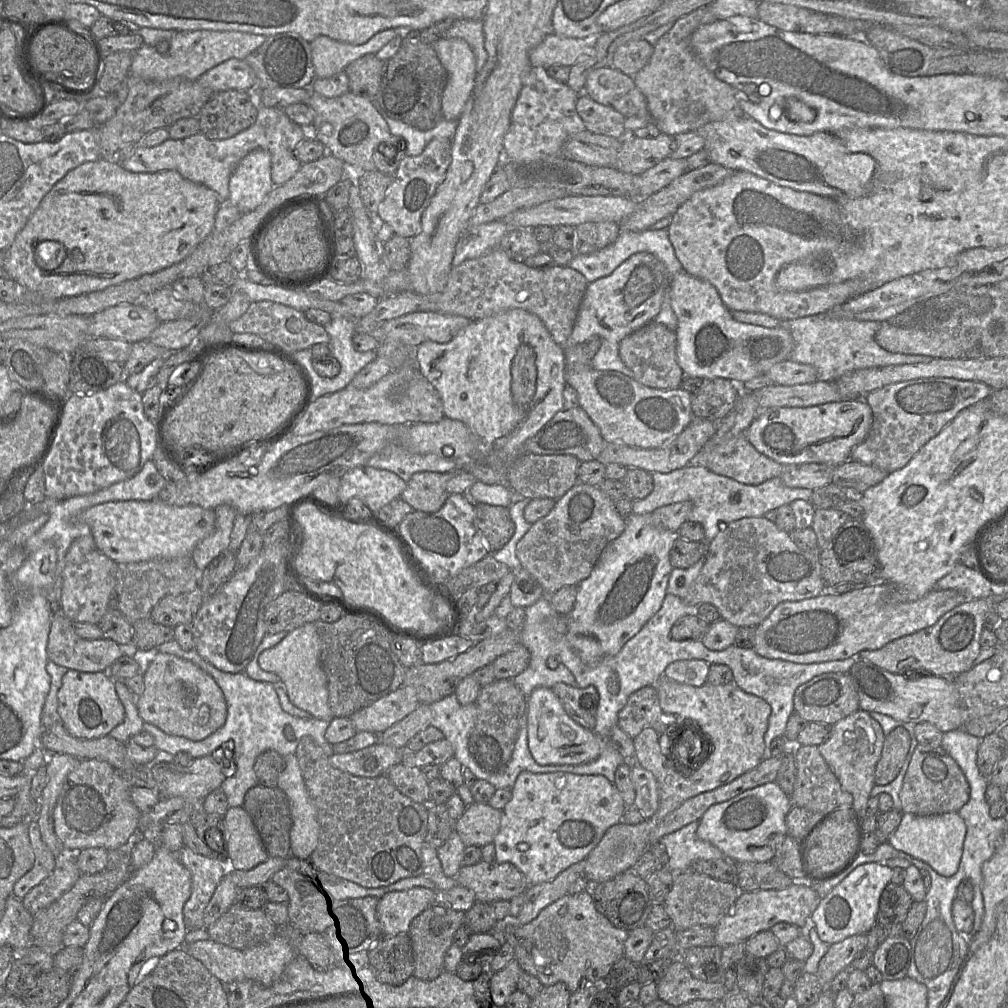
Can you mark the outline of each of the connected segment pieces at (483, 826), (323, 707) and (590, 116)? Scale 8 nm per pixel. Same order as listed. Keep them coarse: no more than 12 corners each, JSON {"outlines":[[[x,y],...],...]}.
{"outlines":[[[473,802],[454,821],[466,845],[492,843],[502,811]],[[314,623],[259,655],[294,706],[334,718]],[[581,93],[576,109],[586,131],[626,135],[625,117]]]}

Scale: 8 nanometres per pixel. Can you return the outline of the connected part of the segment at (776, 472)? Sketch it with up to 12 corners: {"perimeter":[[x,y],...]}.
{"perimeter":[[741,433],[707,454],[715,474],[757,486],[783,466]]}

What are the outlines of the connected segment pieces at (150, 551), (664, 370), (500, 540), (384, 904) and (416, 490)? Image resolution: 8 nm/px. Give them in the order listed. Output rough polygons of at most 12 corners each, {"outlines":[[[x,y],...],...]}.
{"outlines":[[[116,501],[81,513],[117,564],[190,556],[215,509]],[[651,321],[619,342],[638,383],[681,385],[676,333]],[[475,504],[475,526],[490,553],[515,532],[508,508]],[[425,887],[382,896],[383,935],[407,933],[413,919],[437,899]],[[454,471],[416,472],[400,498],[435,513],[449,496]]]}

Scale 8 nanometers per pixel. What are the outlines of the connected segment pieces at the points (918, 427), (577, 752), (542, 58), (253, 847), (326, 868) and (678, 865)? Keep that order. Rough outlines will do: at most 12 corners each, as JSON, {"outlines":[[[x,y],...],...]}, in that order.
{"outlines":[[[905,380],[864,397],[873,414],[850,460],[899,470],[983,382]],[[552,688],[527,697],[540,765],[596,759],[607,739],[575,722]],[[548,33],[531,66],[572,66],[595,54],[594,41]],[[243,806],[223,817],[229,869],[249,870],[269,859]],[[295,755],[318,869],[367,888],[423,874],[426,804],[385,775]],[[694,821],[659,840],[675,875],[697,860],[726,858],[697,837]]]}

